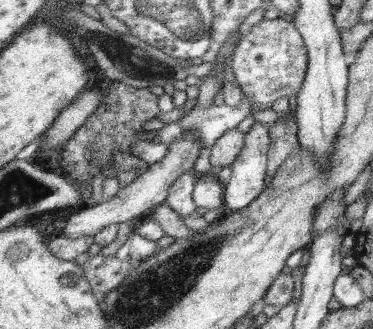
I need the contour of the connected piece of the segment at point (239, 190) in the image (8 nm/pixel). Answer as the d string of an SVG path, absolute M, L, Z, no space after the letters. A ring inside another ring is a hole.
M255 121L249 132L244 134L244 148L239 156L232 162L232 175L227 185L224 186L223 203L228 212L245 209L264 192L268 186L266 182L268 168L268 152L271 148L271 130L269 124Z

